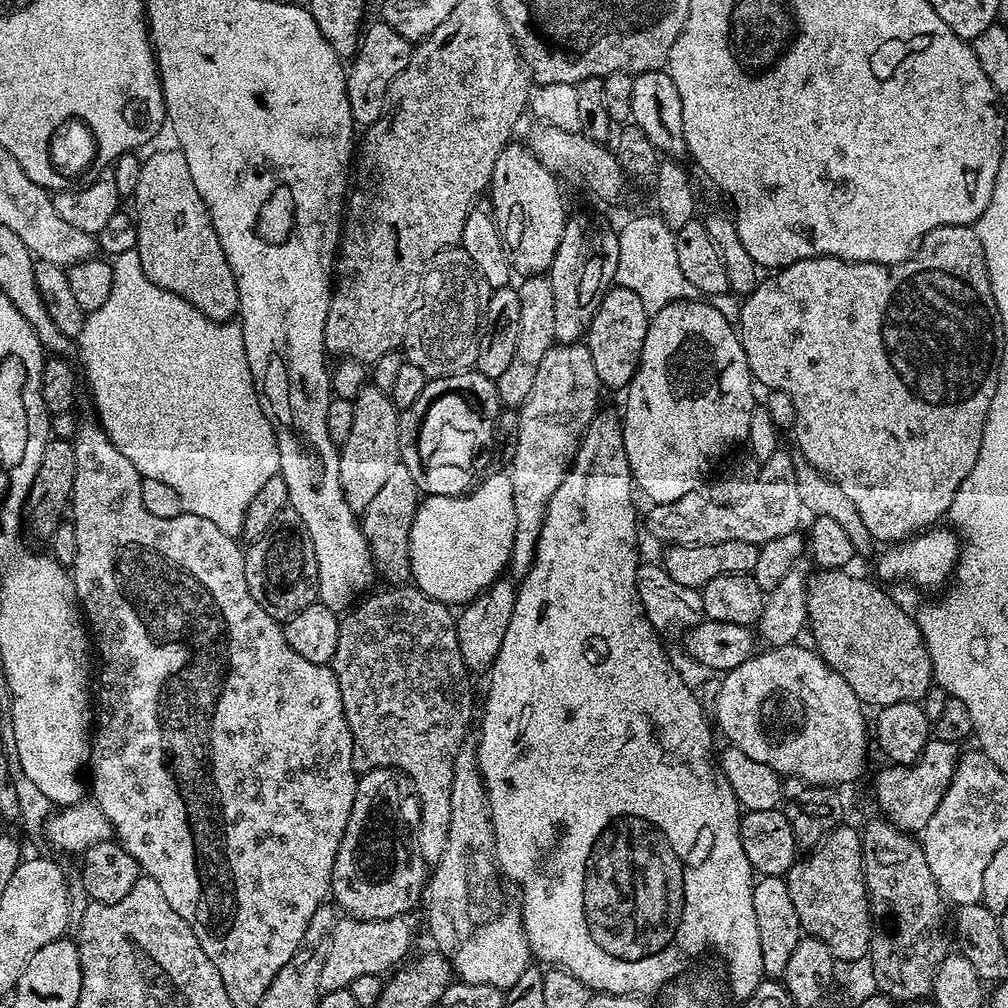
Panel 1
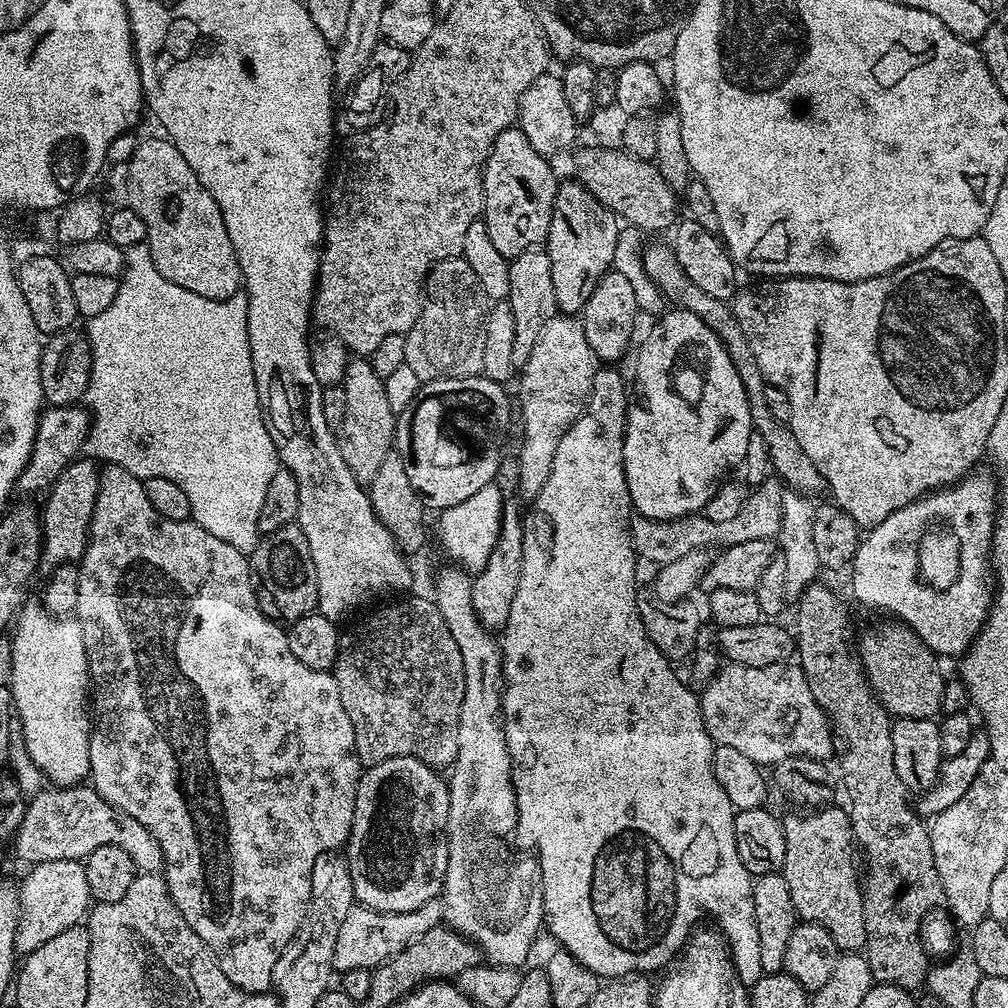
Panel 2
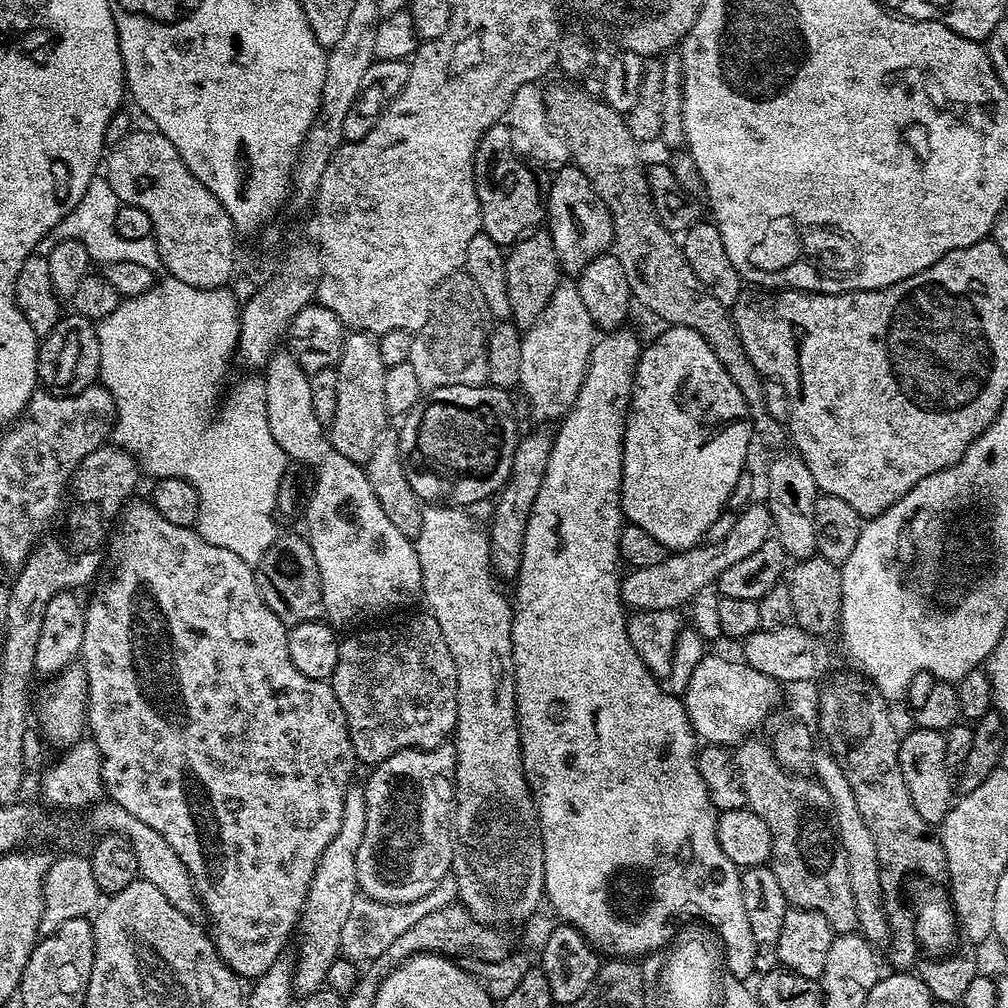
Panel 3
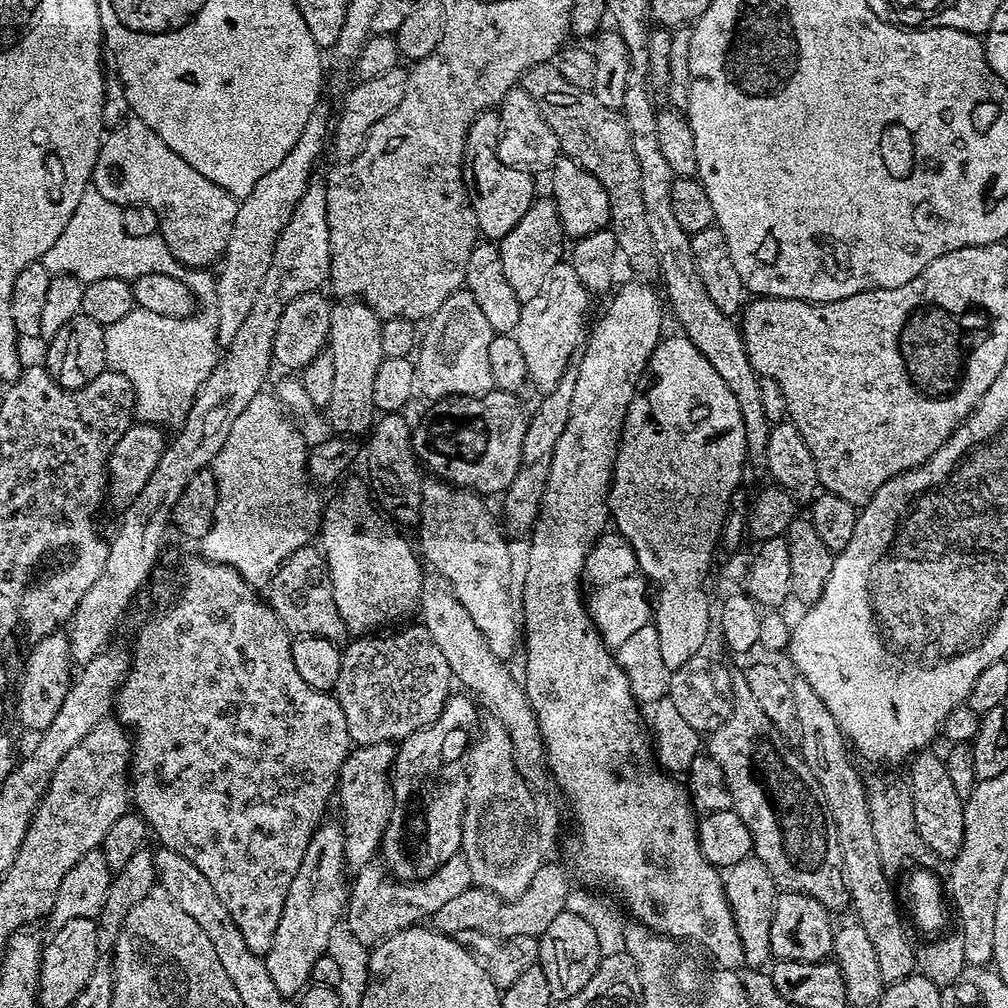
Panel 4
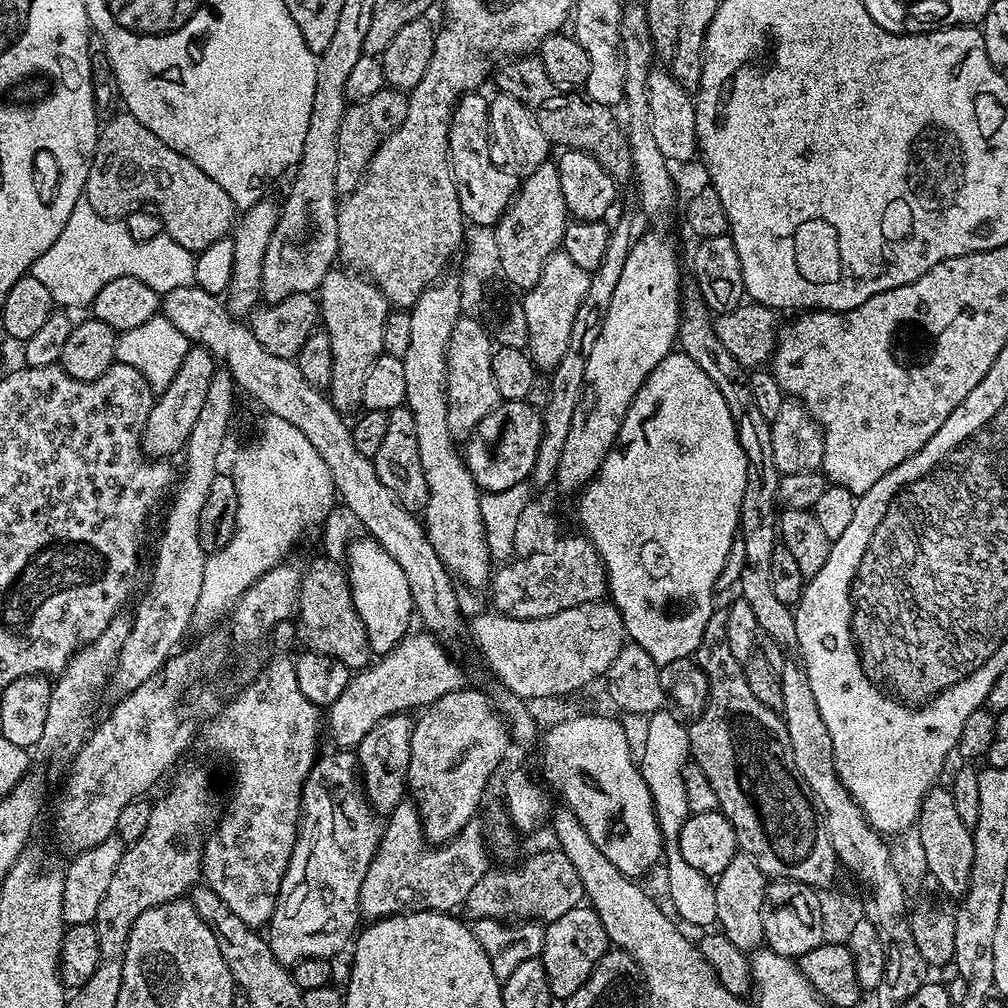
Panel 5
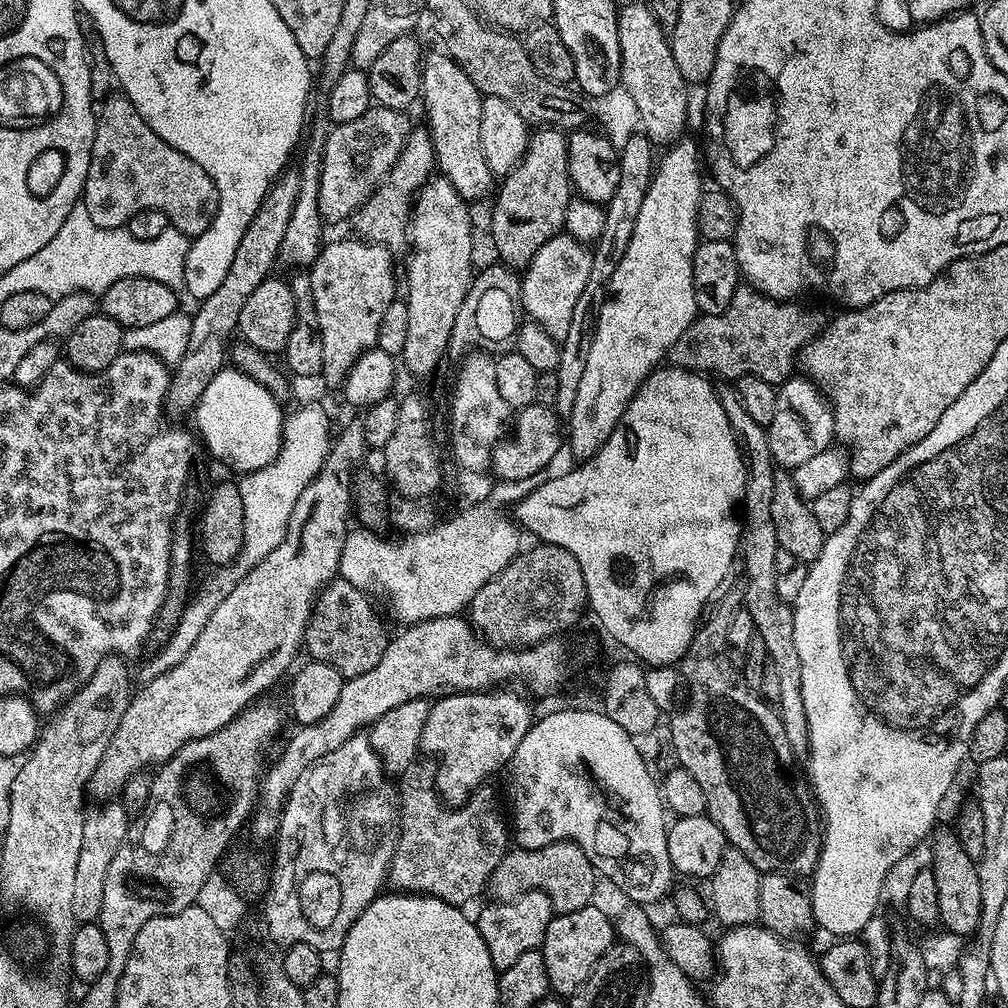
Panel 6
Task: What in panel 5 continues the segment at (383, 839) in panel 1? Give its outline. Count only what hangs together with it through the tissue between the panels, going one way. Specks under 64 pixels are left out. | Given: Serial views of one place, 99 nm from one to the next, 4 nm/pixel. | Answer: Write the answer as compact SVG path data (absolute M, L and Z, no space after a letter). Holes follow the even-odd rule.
M471 686L459 688L456 692L447 692L442 698L438 698L433 704L428 705L419 713L420 721L417 719L412 725L412 737L410 738L410 766L408 767L408 786L407 795L410 797L416 809L420 812L420 824L424 827L424 838L433 845L444 844L452 840L467 824L473 823L476 807L480 804L480 799L484 796L484 791L488 788L488 783L492 780L492 775L500 768L500 763L504 760L504 755L508 752L510 745L510 729L504 722L503 716L499 711L483 696L480 692L475 692Z

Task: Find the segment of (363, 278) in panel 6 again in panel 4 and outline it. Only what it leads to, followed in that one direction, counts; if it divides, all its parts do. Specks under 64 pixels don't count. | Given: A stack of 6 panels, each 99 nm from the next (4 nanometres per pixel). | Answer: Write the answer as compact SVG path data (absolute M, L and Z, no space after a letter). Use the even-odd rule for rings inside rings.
M344 300L332 304L330 314L330 334L326 351L334 354L334 387L332 397L326 409L328 424L333 433L349 438L360 438L371 429L378 413L374 402L374 377L378 374L378 366L384 361L382 354L382 320L370 306L361 300Z

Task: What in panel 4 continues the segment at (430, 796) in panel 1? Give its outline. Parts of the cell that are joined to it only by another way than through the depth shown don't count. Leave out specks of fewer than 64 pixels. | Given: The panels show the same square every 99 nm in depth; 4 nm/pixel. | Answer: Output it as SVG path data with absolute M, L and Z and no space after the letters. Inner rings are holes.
M413 622L409 628L400 628L397 632L385 631L383 634L360 634L349 639L343 645L340 657L342 666L338 670L338 682L334 695L342 714L346 714L346 730L353 745L386 742L387 744L404 740L410 734L422 730L442 714L444 704L453 691L454 677L442 650L434 646L423 624Z

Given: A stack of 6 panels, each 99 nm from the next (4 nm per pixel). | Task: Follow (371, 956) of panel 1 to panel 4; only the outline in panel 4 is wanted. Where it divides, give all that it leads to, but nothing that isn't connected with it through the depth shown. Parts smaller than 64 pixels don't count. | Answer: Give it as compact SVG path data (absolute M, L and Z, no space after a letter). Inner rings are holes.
M459 854L442 862L442 866L438 866L438 870L434 870L434 874L430 874L425 880L394 880L380 866L361 868L355 876L356 881L351 881L348 889L346 924L348 920L349 934L358 943L368 944L367 946L375 946L396 932L427 921L445 902L462 894L462 890L473 887L470 868Z

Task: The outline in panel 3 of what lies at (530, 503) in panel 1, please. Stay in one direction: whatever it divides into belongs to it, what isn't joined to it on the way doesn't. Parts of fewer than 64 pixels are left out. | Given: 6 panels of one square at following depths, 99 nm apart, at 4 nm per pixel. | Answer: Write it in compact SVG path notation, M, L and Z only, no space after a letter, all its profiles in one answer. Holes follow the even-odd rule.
M575 283L557 284L546 310L532 323L522 336L522 374L520 375L519 391L524 391L528 399L531 415L538 421L563 420L578 398L578 390L582 388L584 375L588 369L588 359L598 339L596 323L590 318L590 310L582 303L582 294Z

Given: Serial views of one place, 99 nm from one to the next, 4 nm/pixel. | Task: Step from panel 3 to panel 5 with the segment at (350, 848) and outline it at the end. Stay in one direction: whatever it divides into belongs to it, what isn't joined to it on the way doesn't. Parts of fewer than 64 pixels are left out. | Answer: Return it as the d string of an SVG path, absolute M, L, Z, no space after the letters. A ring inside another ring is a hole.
M404 714L382 718L354 749L356 762L362 773L364 796L378 814L391 814L406 798L413 725L413 721L407 720L408 718Z

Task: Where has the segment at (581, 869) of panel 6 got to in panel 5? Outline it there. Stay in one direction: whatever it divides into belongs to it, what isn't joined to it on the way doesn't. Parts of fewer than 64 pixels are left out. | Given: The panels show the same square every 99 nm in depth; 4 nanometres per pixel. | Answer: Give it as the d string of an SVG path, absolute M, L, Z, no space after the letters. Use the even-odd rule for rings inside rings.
M559 850L553 852L536 852L533 856L528 856L517 868L504 868L508 866L493 867L482 878L478 878L477 884L470 889L470 894L466 894L462 905L463 911L468 911L472 915L473 921L478 920L507 920L515 922L517 920L539 920L541 922L551 922L562 918L566 910L577 907L585 899L582 878L578 878L578 870L574 870L574 864L566 854Z

